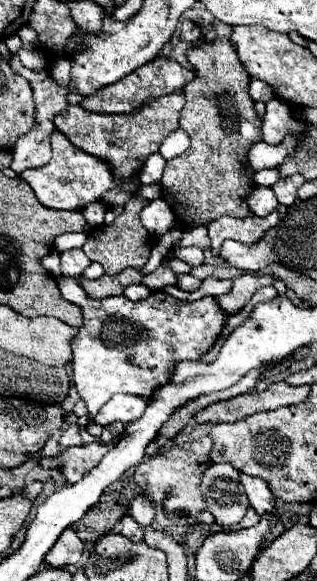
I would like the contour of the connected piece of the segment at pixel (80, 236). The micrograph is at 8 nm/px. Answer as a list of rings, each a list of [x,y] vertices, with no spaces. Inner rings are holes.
[[[64,233],[60,237],[56,237],[54,247],[58,253],[72,249],[72,247],[82,247],[86,243],[86,233]]]

